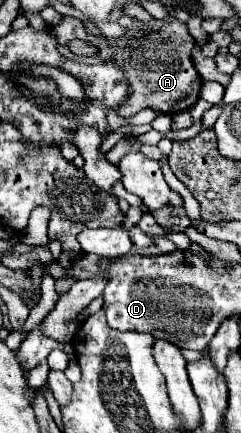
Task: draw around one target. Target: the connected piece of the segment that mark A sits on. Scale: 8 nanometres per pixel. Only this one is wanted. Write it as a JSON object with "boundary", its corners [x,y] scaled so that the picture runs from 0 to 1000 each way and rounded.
{"boundary":[[[274,37],[241,60],[216,65],[241,79],[241,106],[266,115],[266,102],[307,88],[349,88],[382,97],[407,115],[415,139],[440,134],[490,134],[506,152],[523,152],[523,185],[539,189],[539,226],[523,240],[506,240],[498,263],[515,273],[556,268],[589,249],[639,249],[672,263],[697,263],[714,254],[780,254],[822,226],[830,226],[830,171],[813,166],[788,115],[805,111],[813,92],[788,83],[772,55],[755,55],[739,42],[697,37],[680,46],[647,46],[631,60],[606,51],[573,51],[564,60],[539,60],[523,83],[490,92],[490,102],[440,102],[432,88],[398,88],[357,74],[349,55],[324,42]]]}

